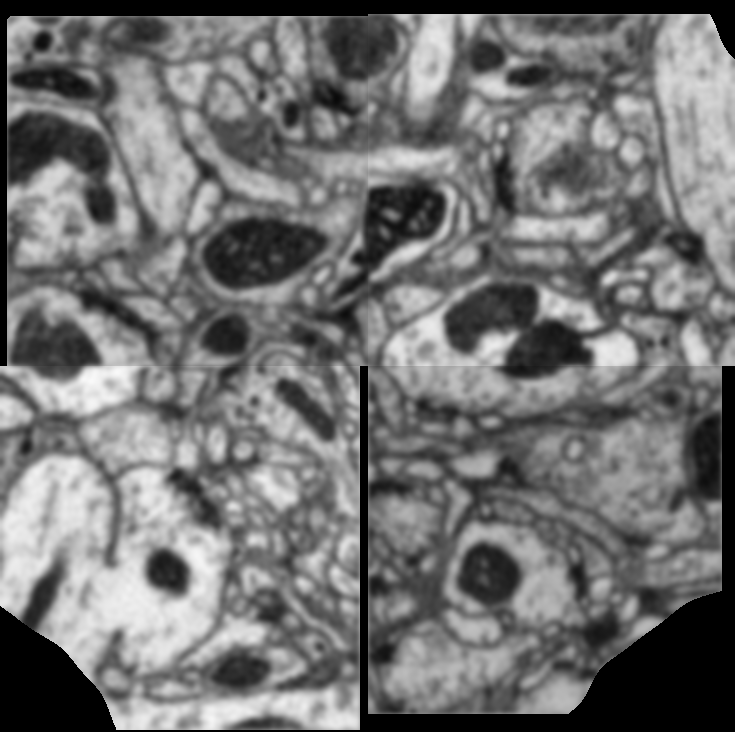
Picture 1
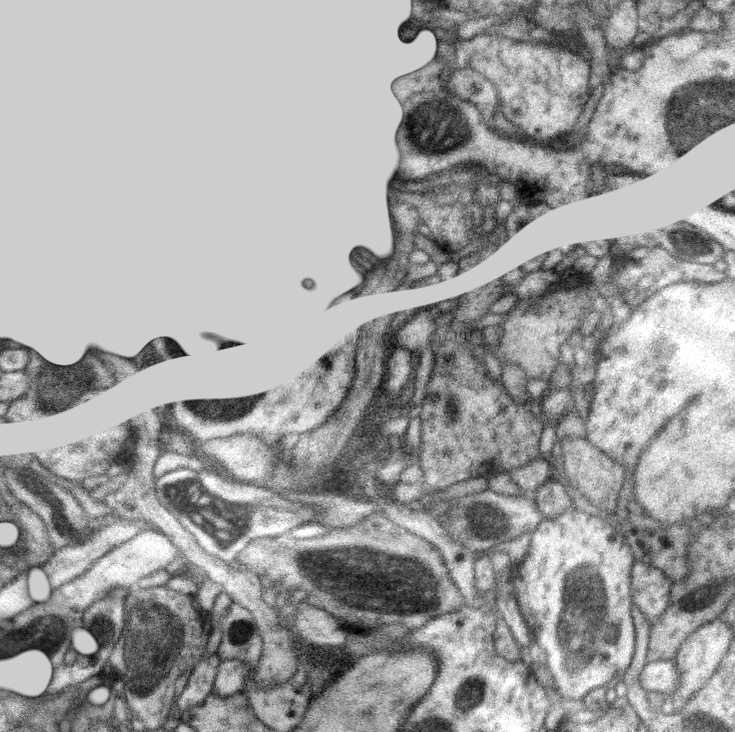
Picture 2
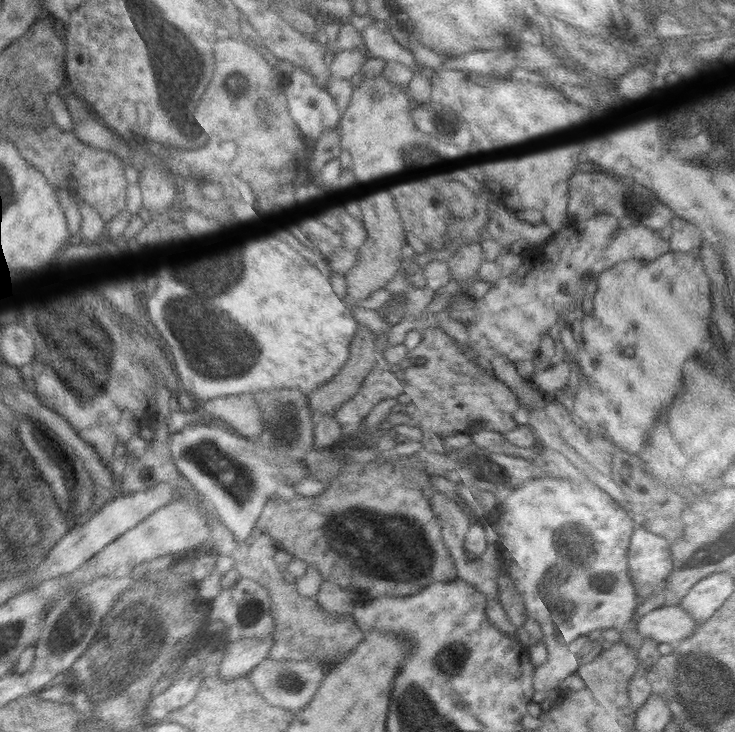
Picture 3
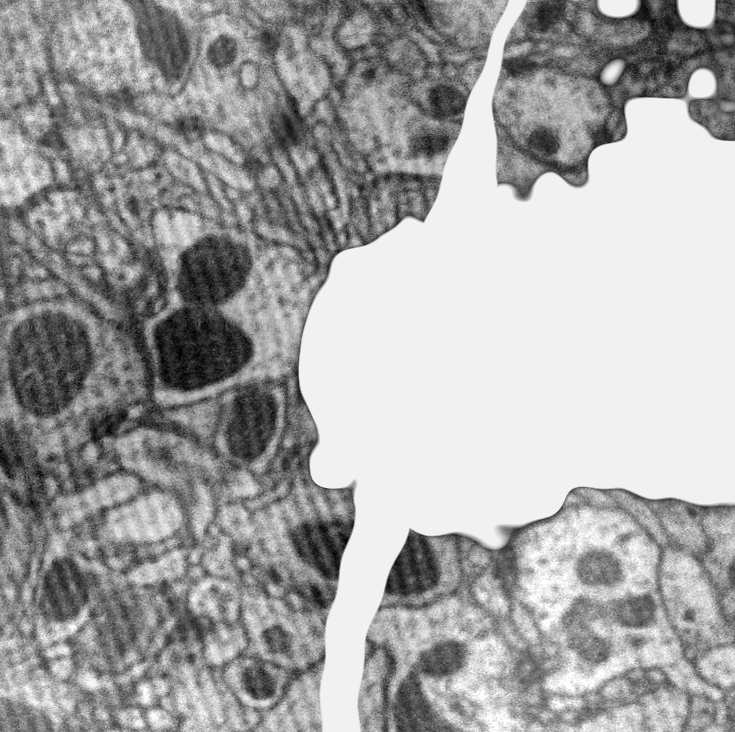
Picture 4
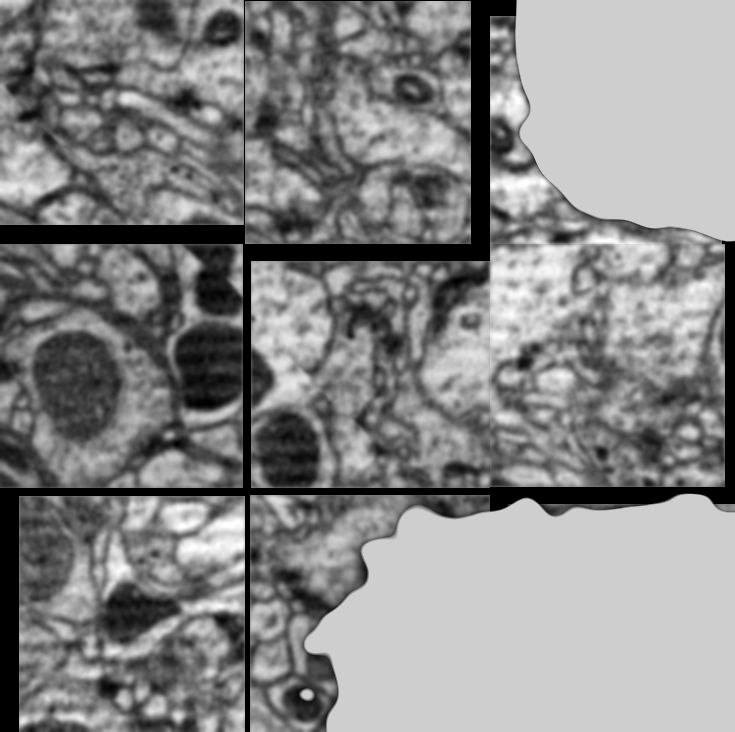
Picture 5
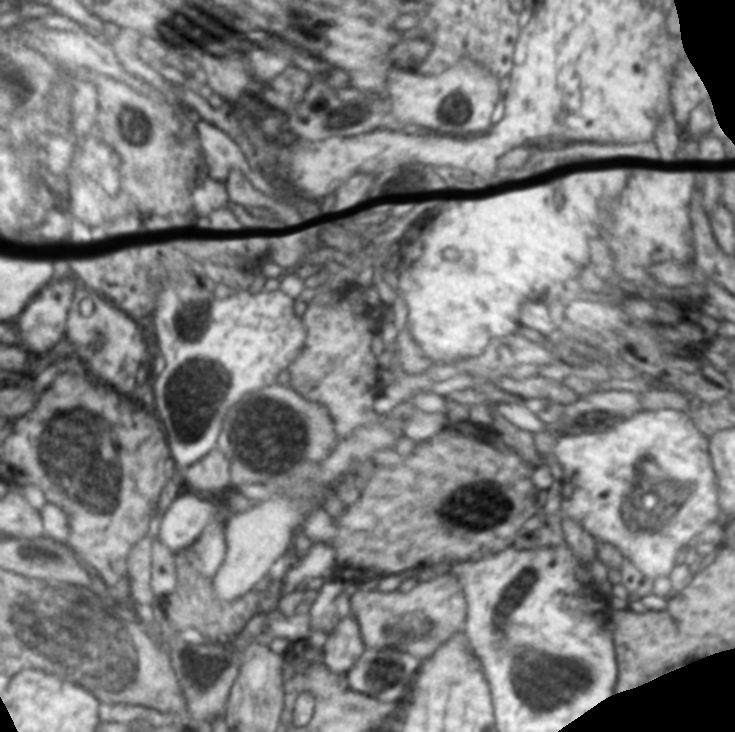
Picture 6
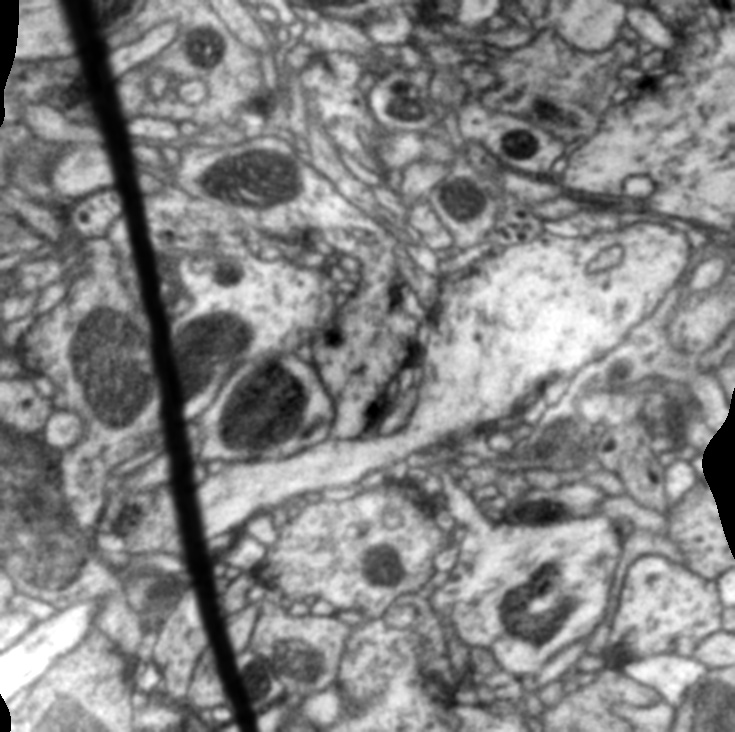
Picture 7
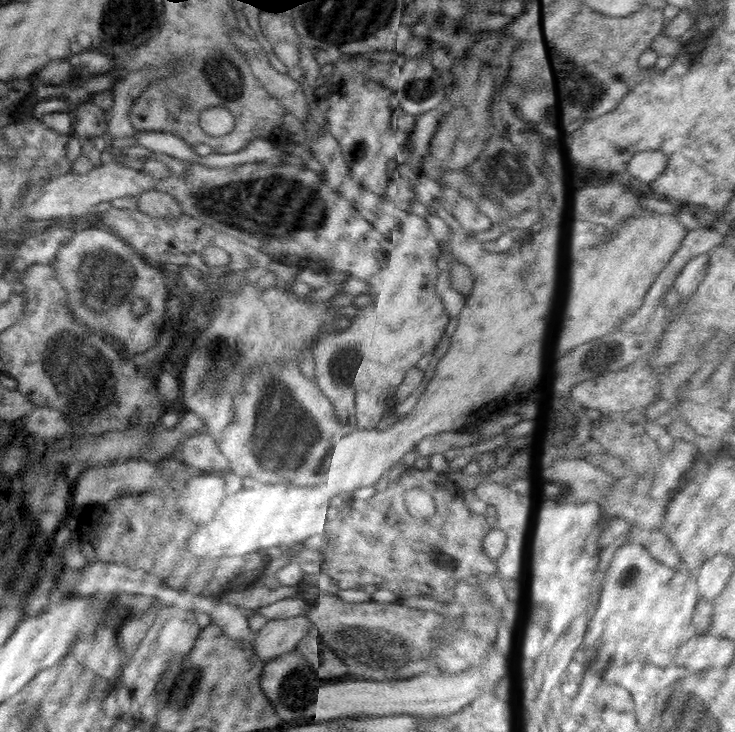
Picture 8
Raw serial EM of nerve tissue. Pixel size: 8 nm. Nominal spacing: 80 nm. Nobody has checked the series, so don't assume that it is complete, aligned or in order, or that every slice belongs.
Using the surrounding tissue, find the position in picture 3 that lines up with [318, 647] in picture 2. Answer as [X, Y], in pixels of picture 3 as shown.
[332, 622]

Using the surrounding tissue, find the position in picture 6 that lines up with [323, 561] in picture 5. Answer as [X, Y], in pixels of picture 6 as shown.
[363, 533]

